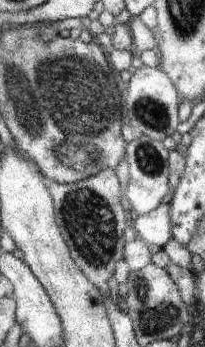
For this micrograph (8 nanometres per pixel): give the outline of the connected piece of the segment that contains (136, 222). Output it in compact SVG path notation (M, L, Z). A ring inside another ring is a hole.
M160 204L150 213L131 217L131 225L137 231L138 237L148 245L154 243L163 248L173 238L171 232L171 207L169 204Z

